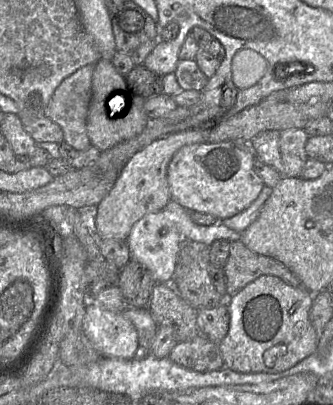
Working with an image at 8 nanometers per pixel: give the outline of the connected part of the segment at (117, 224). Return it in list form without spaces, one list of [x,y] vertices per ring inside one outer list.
[[[185,130],[157,139],[136,152],[120,171],[112,189],[96,207],[95,225],[101,240],[126,240],[139,219],[162,210],[171,200],[167,168],[172,157],[183,146],[208,143],[207,138],[208,130]]]

